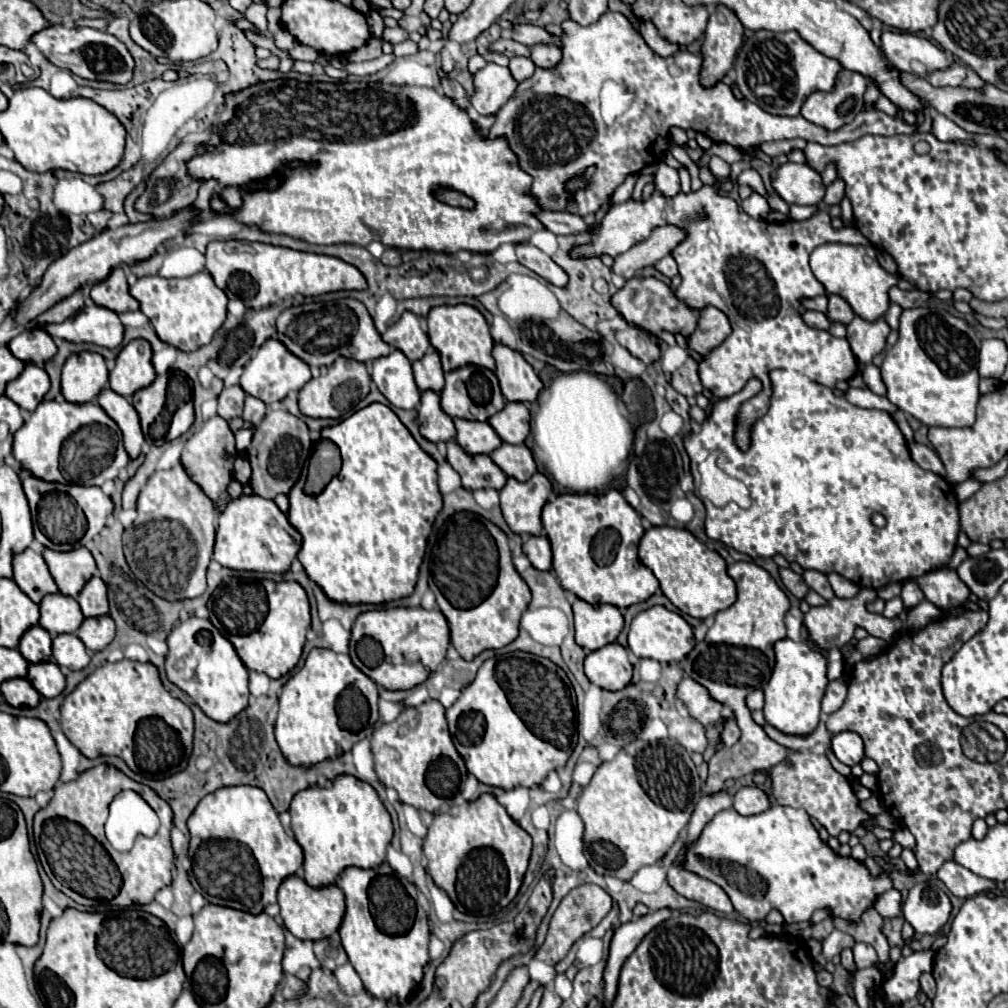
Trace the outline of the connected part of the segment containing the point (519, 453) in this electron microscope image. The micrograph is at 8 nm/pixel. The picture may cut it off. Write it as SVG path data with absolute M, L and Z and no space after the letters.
M503 443L495 453L489 455L493 463L507 475L521 483L529 481L531 475L537 471L531 451L525 445L507 445Z

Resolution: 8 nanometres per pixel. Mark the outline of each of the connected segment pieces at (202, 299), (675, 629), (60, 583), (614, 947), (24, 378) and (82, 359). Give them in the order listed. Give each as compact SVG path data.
M207 271L185 279L163 279L157 275L143 277L131 287L131 295L139 301L141 311L155 327L159 339L185 353L209 345L215 331L227 319L227 295L215 285L215 281L211 281Z
M655 605L647 611L641 611L631 623L629 649L639 659L655 659L655 661L667 665L667 663L673 663L673 661L681 661L685 655L691 653L693 647L695 647L693 627L681 615L667 611L661 605Z
M85 547L73 549L71 553L51 553L45 549L43 557L59 591L69 597L77 597L85 583L97 573L95 559Z
M659 909L653 913L647 913L635 921L623 923L615 929L615 935L611 939L611 949L609 949L609 959L607 967L603 973L603 999L607 1005L613 1003L617 995L617 985L619 985L619 973L625 963L625 959L635 951L635 947L641 943L641 939L659 923L663 923L669 917L669 909Z
M25 365L23 373L7 385L5 395L21 409L33 411L49 391L49 377L39 365Z
M77 353L71 355L63 365L61 393L69 403L83 405L97 399L97 395L107 387L107 365L97 353Z

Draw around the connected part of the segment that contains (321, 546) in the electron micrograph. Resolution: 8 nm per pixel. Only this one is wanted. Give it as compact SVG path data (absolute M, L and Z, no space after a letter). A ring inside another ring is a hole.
M371 403L369 407L353 413L351 417L347 417L345 421L341 421L339 425L335 427L329 427L329 429L323 429L321 435L329 441L333 441L339 449L341 449L341 457L343 457L343 467L339 471L337 477L331 479L331 483L325 487L325 491L321 495L315 495L315 497L309 497L303 493L303 483L305 483L305 475L297 481L295 489L291 489L289 493L289 523L301 533L303 541L301 541L301 551L299 551L299 561L301 565L305 567L307 575L311 581L315 581L323 593L327 595L329 601L335 601L335 603L345 603L345 605L357 605L357 603L369 603L369 605L381 605L381 603L389 603L389 601L397 601L397 599L403 599L403 597L409 597L415 589L415 583L417 583L417 575L419 575L419 565L423 561L423 555L425 555L425 549L427 549L427 537L431 535L431 529L433 529L433 523L435 523L435 517L439 515L441 511L441 493L437 489L437 463L417 445L417 441L413 439L413 435L409 433L409 429L397 419L397 415L387 407L387 405L381 405L381 403Z

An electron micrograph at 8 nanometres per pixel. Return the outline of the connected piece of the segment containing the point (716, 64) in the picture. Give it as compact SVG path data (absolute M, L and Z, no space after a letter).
M723 5L715 7L709 17L705 39L701 45L701 73L699 81L703 87L713 87L723 81L735 63L737 49L743 43L743 25Z

